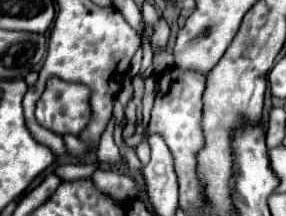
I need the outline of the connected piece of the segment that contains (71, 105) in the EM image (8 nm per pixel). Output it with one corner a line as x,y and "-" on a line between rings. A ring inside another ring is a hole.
52,77
36,103
36,119
46,129
66,135
80,135
90,123
90,89
80,83

